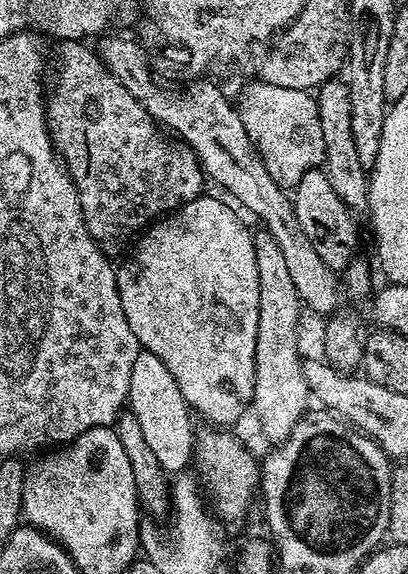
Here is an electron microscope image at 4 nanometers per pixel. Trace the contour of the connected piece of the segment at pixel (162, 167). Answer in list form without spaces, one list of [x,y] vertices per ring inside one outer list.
[[[67,41],[61,47],[63,49],[58,53],[58,74],[54,77],[54,90],[51,93],[49,90],[46,103],[46,123],[50,130],[50,139],[76,187],[84,223],[92,239],[103,253],[115,255],[126,244],[129,246],[151,223],[203,196],[202,165],[189,145],[173,145],[168,138],[162,137],[163,130],[158,122],[150,116],[142,102],[136,100],[112,76],[95,50],[93,53],[86,43],[76,41]]]

